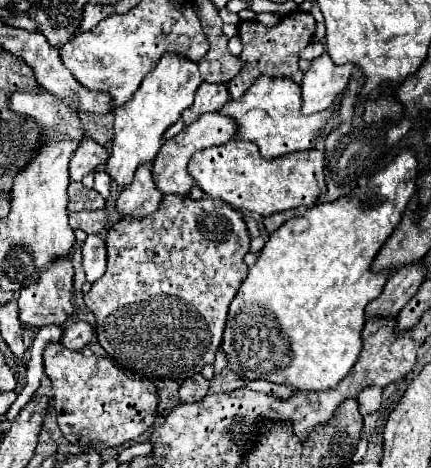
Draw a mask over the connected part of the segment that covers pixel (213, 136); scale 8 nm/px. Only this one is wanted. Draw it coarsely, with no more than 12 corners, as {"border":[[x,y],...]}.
{"border":[[205,114],[167,140],[153,176],[163,194],[189,194],[191,156],[229,142],[237,124]]}

